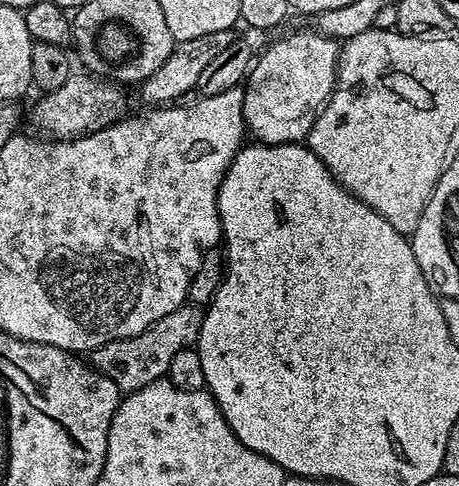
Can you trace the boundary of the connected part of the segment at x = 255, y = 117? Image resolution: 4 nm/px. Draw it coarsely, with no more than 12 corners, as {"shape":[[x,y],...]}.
{"shape":[[315,29],[259,52],[243,84],[255,142],[307,140],[341,44]]}

